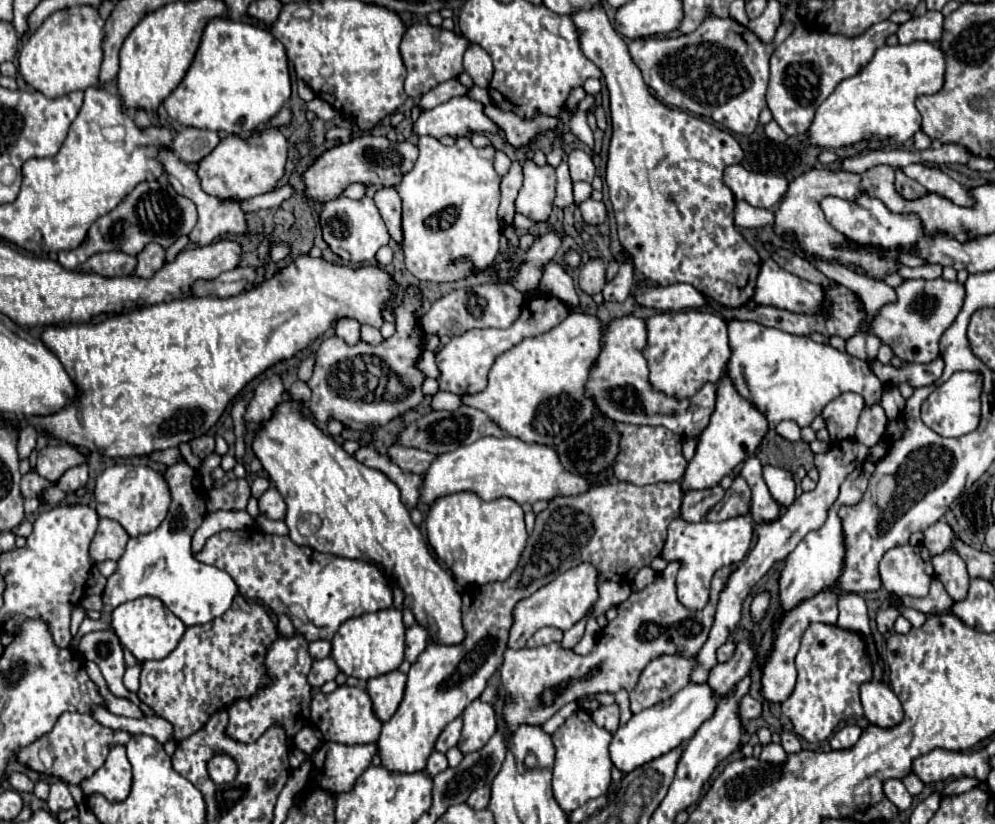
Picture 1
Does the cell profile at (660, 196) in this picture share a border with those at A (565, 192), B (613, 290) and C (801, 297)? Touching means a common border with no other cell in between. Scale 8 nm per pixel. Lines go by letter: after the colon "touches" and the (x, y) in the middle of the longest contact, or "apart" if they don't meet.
A: apart
B: touches (632, 262)
C: touches (756, 281)

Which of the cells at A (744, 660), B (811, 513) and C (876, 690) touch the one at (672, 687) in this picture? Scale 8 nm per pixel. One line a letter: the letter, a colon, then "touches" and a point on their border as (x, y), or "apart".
A: apart
B: touches (692, 669)
C: apart

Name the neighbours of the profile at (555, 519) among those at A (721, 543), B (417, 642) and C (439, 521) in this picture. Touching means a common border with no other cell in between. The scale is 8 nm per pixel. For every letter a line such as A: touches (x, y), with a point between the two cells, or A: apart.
A: touches (666, 534)
B: touches (420, 653)
C: touches (509, 576)

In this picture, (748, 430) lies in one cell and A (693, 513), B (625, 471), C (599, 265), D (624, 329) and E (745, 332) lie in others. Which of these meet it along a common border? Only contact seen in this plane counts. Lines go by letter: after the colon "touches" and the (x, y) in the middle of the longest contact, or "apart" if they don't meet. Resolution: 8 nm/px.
A: touches (701, 489)
B: touches (684, 471)
C: apart
D: touches (711, 412)
E: touches (751, 403)

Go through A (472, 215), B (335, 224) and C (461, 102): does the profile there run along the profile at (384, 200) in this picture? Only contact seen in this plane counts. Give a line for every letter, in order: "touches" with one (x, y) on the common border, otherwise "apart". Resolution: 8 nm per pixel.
A: touches (401, 214)
B: touches (381, 217)
C: apart

